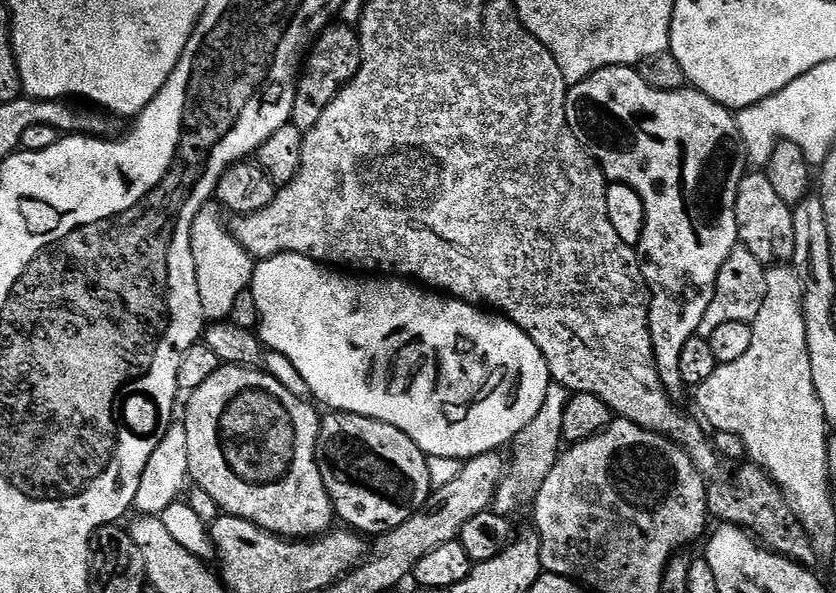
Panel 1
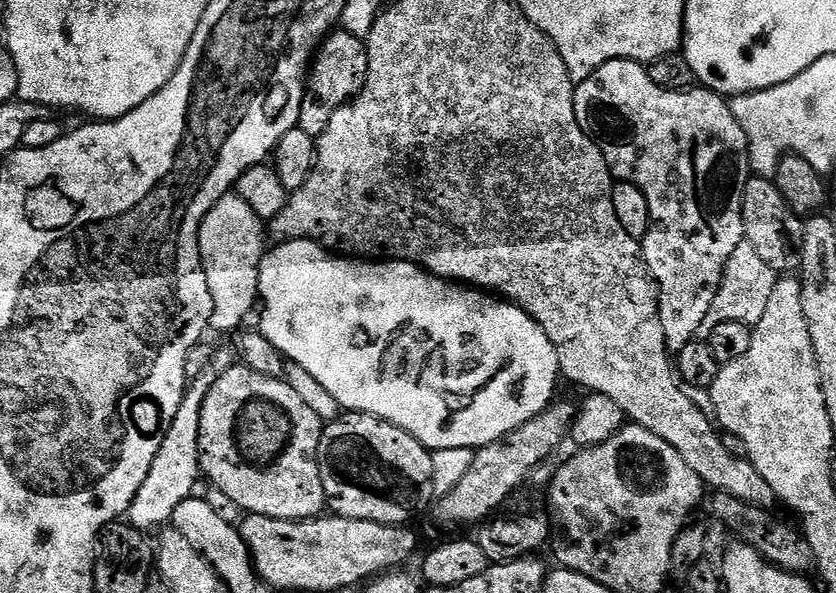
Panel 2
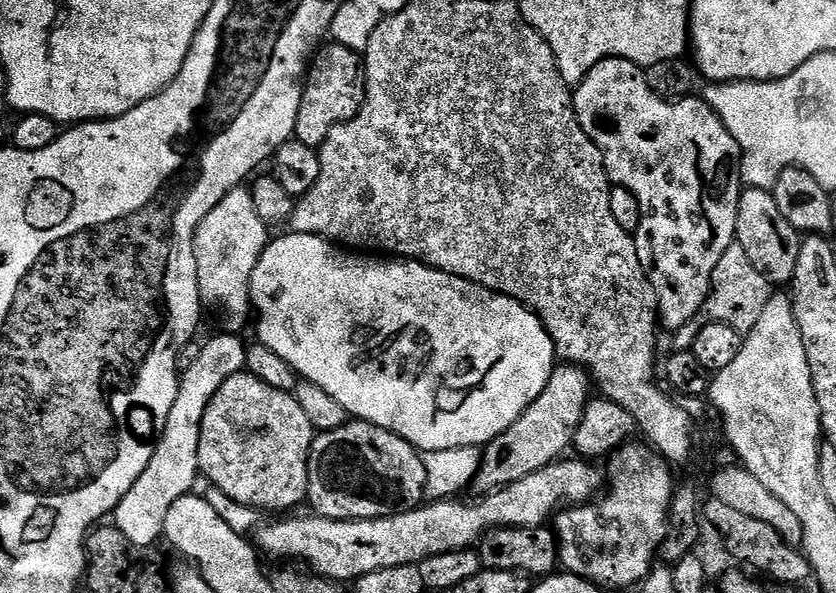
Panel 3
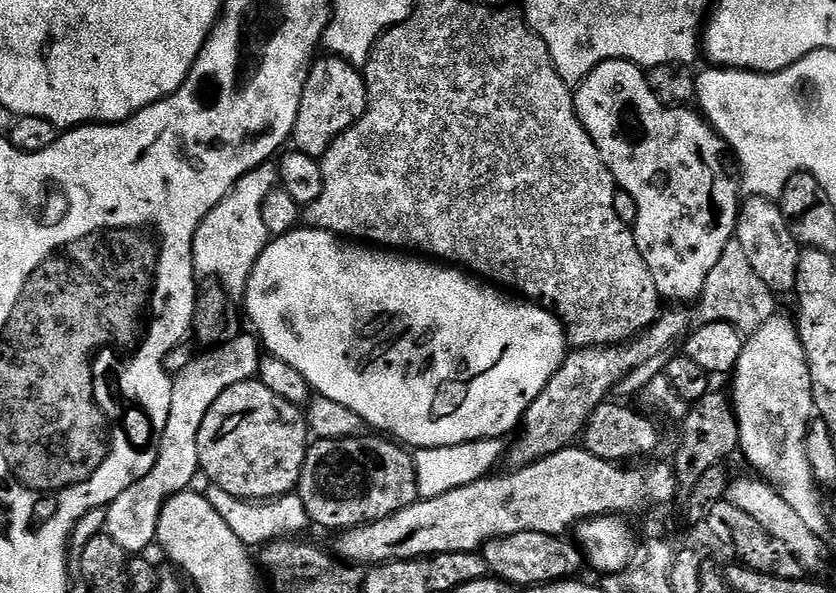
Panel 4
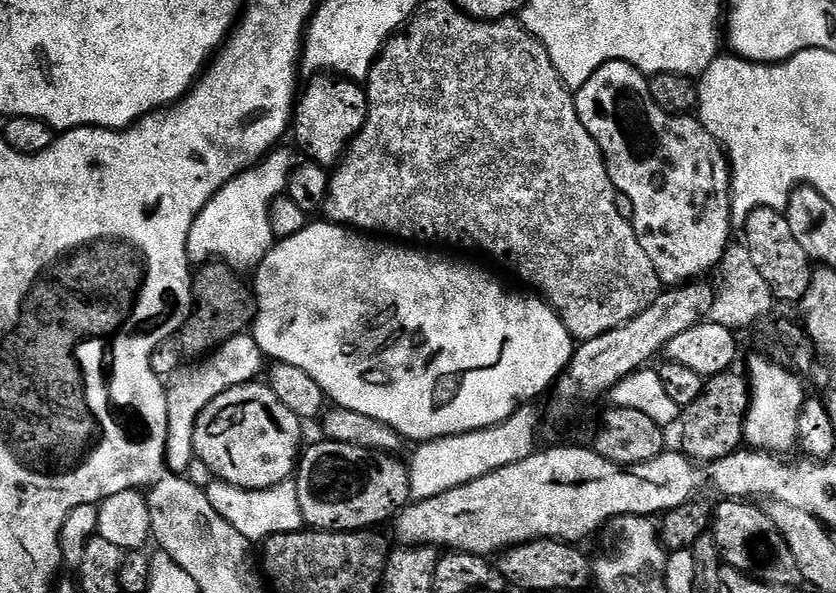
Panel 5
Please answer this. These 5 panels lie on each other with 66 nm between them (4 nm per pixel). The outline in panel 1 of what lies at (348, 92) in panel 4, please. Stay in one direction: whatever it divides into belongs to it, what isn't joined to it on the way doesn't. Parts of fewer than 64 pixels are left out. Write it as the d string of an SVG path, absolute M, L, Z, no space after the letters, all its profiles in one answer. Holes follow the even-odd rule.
M333 22L316 37L316 43L308 50L308 55L301 67L294 94L294 110L291 123L299 128L309 129L322 118L326 106L358 74L362 66L362 46L359 31L351 24Z

